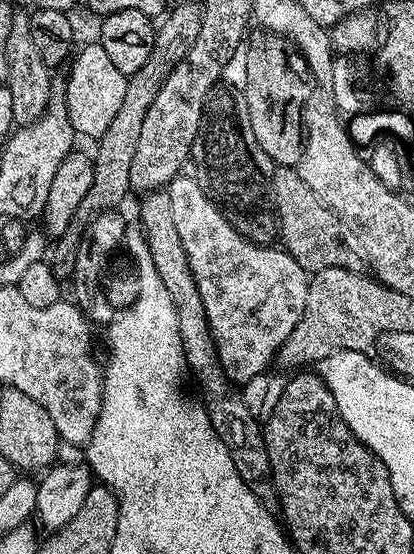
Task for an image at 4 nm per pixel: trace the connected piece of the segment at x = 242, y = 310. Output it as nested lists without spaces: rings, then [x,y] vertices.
[[[174,178],[166,191],[173,208],[173,221],[177,224],[177,236],[181,236],[185,256],[189,258],[189,268],[201,292],[221,368],[230,382],[251,382],[270,362],[276,361],[281,344],[285,344],[289,332],[297,328],[297,320],[301,320],[301,312],[305,312],[308,271],[303,270],[301,264],[297,264],[297,260],[293,260],[293,256],[286,250],[271,244],[253,242],[238,234],[231,227],[231,221],[219,211],[219,207],[195,183],[194,178]]]

